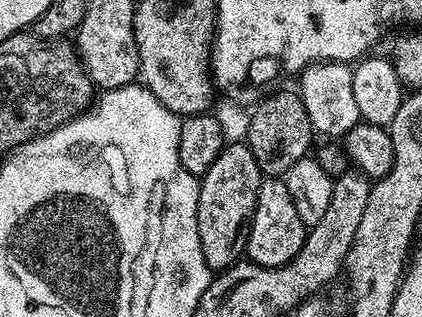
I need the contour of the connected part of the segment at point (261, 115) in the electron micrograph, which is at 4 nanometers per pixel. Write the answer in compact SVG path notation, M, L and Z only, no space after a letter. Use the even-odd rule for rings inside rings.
M300 92L273 93L270 97L263 98L258 103L257 110L249 117L249 130L245 137L244 140L251 155L255 155L255 163L259 163L262 174L265 177L284 178L288 169L295 167L299 159L307 156L315 141L313 124L307 115L307 107Z

